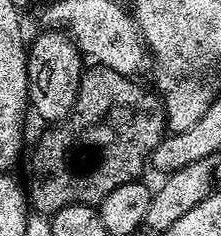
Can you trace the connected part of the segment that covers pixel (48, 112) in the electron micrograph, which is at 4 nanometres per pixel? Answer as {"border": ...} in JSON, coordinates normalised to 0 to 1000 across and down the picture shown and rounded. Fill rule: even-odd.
{"border":[[[199,131],[167,161],[145,161],[122,220],[122,335],[131,339],[131,436],[208,521],[271,521],[330,475],[357,352],[376,305],[376,233],[348,212],[348,186],[294,131]]]}

